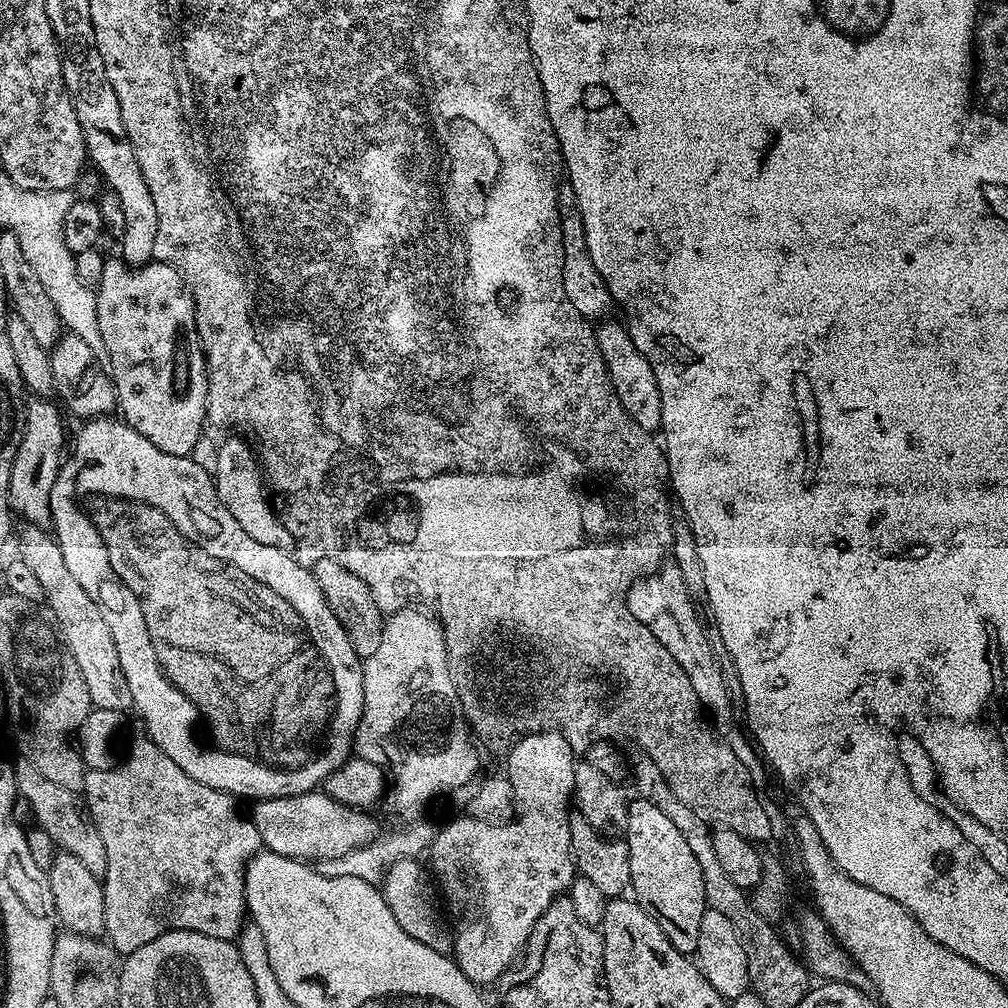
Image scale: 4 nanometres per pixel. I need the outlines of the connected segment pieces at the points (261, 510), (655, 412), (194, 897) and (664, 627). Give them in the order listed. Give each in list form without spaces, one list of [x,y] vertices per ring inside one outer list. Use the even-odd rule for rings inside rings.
[[[238,436],[228,437],[218,448],[216,460],[212,465],[213,484],[219,501],[226,506],[233,515],[238,526],[246,531],[256,542],[261,542],[264,546],[273,546],[283,552],[292,552],[294,550],[293,538],[290,530],[286,530],[275,509],[266,502],[266,486],[264,475],[255,451]]]
[[[620,322],[604,324],[601,328],[595,329],[594,335],[618,402],[622,402],[626,414],[630,414],[630,418],[634,418],[634,422],[638,422],[642,430],[653,434],[659,433],[662,422],[662,398],[658,394],[658,382],[654,382],[654,370],[650,370],[650,362],[642,358],[642,350],[634,346],[634,338],[630,338],[627,327]]]
[[[140,734],[132,740],[132,749],[128,752],[128,757],[124,761],[106,770],[93,768],[85,771],[83,799],[86,801],[86,812],[90,817],[92,825],[102,834],[102,842],[106,846],[106,870],[102,877],[104,886],[104,901],[106,902],[106,922],[104,923],[104,936],[107,943],[116,949],[117,953],[127,954],[138,950],[138,946],[146,946],[146,942],[154,942],[167,932],[177,932],[186,930],[187,932],[197,932],[206,934],[214,938],[235,941],[239,937],[241,928],[246,923],[246,913],[248,903],[244,893],[244,869],[252,861],[252,857],[261,851],[262,845],[260,835],[254,826],[254,822],[247,815],[240,813],[237,797],[231,796],[229,792],[219,792],[186,774],[166,750],[162,750],[156,745],[147,734]]]
[[[641,578],[628,591],[628,609],[630,614],[642,626],[646,626],[666,650],[686,670],[686,678],[690,678],[690,686],[694,686],[694,694],[706,709],[711,723],[714,725],[721,740],[734,750],[738,762],[746,766],[746,774],[750,774],[750,782],[757,790],[764,790],[768,784],[769,773],[761,753],[754,747],[753,741],[746,735],[745,729],[735,724],[730,694],[726,682],[722,680],[722,670],[716,661],[714,650],[706,638],[706,630],[702,622],[698,622],[698,614],[694,610],[694,602],[690,602],[690,594],[686,594],[686,586],[678,578],[672,580],[652,580]],[[764,768],[765,772],[764,773]],[[768,775],[768,776],[767,776]]]

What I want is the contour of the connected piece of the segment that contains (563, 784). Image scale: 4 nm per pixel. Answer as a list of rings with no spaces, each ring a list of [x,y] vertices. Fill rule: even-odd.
[[[525,734],[508,749],[506,759],[514,818],[507,824],[487,824],[461,814],[441,832],[439,829],[430,841],[430,872],[442,893],[446,908],[448,903],[450,916],[452,911],[454,959],[462,974],[478,986],[492,984],[495,980],[497,983],[521,959],[538,918],[542,918],[547,908],[567,893],[578,875],[570,842],[570,805],[574,800],[577,753],[559,734]]]

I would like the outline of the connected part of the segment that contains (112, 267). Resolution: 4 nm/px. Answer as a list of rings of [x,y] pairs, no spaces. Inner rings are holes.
[[[107,257],[96,288],[99,292],[100,316],[120,324],[120,330],[112,336],[166,336],[166,332],[168,336],[175,336],[174,330],[182,330],[180,316],[190,318],[195,315],[192,296],[183,278],[168,263],[152,260],[131,269],[121,257]]]

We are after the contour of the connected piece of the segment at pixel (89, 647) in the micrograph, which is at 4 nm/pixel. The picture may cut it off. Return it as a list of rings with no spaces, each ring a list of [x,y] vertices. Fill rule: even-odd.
[[[24,522],[19,525],[18,536],[19,532],[19,559],[31,567],[42,585],[44,600],[48,608],[54,610],[70,654],[74,654],[74,662],[78,662],[78,670],[82,670],[82,679],[86,682],[86,690],[90,690],[93,708],[127,713],[132,708],[130,682],[126,682],[126,674],[122,674],[118,646],[114,642],[114,634],[110,634],[110,626],[106,626],[106,618],[102,618],[102,610],[98,610],[94,598],[90,598],[90,594],[86,594],[86,590],[82,590],[82,585],[74,579],[74,574],[70,574],[66,558],[62,558],[60,543],[47,527]]]

